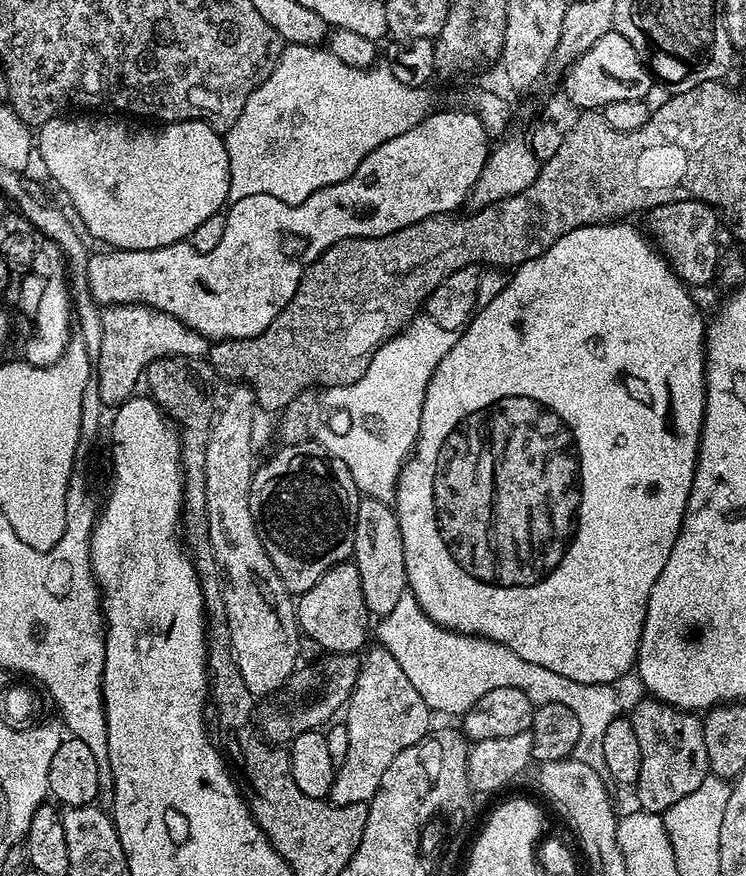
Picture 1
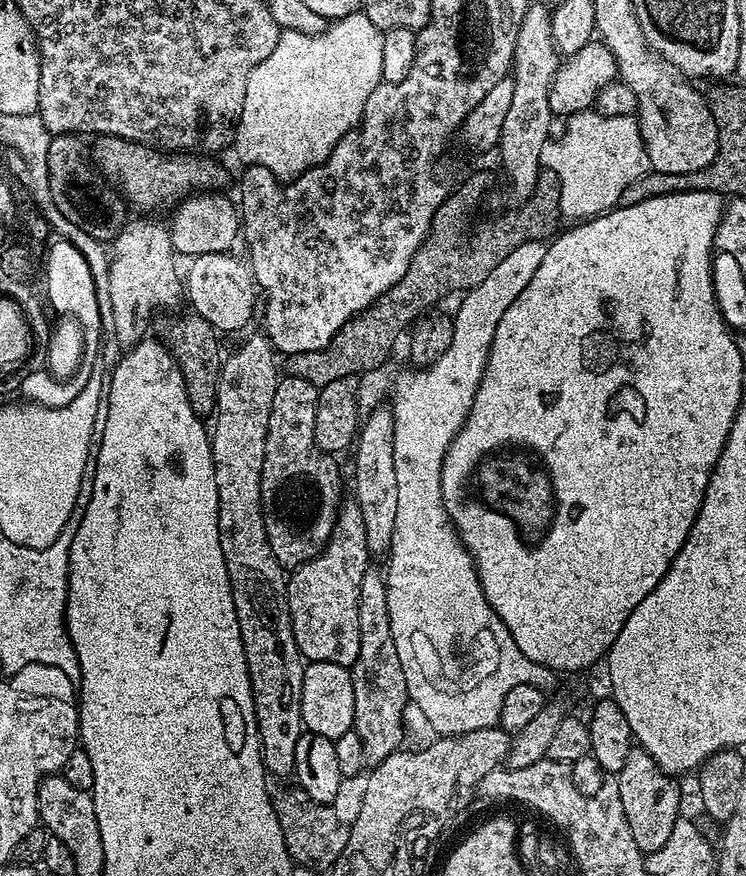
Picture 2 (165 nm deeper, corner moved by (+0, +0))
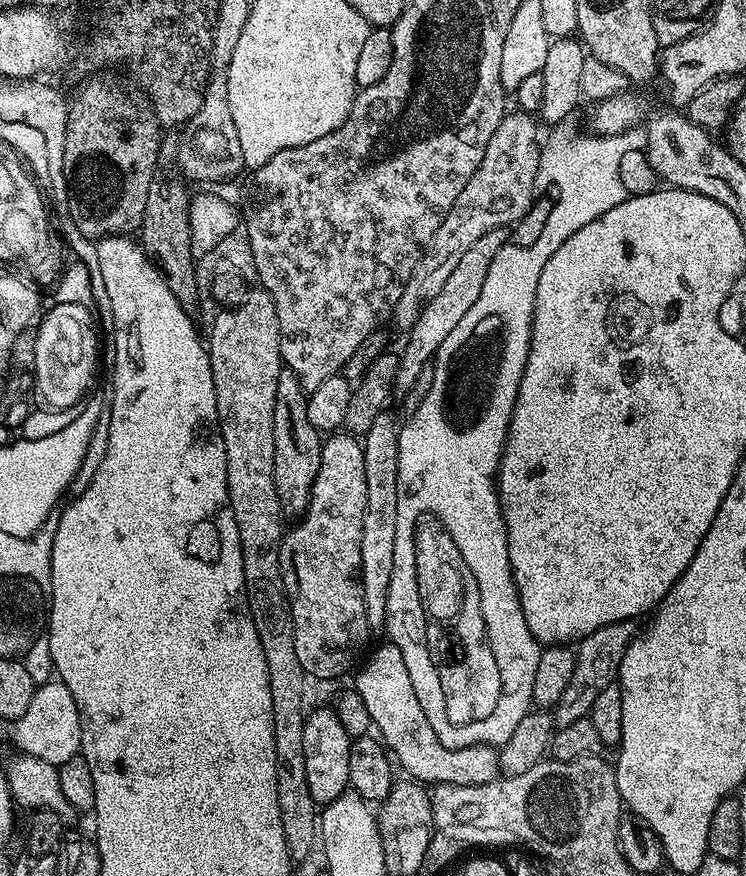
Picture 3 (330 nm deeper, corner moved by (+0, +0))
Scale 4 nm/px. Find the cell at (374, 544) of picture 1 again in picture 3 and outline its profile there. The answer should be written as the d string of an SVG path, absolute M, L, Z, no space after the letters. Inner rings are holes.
M495 228L486 230L466 254L462 254L461 260L455 266L453 272L448 275L447 281L442 286L442 291L435 296L418 314L418 322L407 329L408 341L404 344L404 349L399 349L400 365L398 366L395 381L395 391L403 394L410 390L418 376L433 363L436 352L446 342L446 338L454 331L454 326L462 322L463 316L470 311L470 306L478 302L478 294L482 294L482 286L486 282L486 274L490 271L490 262L494 262L494 254L502 250L504 244L509 243L510 232L508 228Z

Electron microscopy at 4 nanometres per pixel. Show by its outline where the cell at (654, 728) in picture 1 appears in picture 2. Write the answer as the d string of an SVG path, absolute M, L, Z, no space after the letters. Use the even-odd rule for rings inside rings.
M639 746L630 750L626 766L617 775L618 794L622 798L622 810L626 813L626 822L630 822L630 834L638 842L640 851L649 854L666 846L674 824L682 816L680 811L680 788L673 777L662 772L650 754Z

